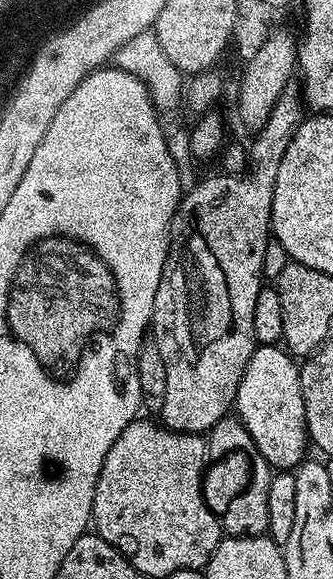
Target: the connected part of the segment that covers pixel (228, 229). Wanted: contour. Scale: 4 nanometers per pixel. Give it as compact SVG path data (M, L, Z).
M289 82L283 89L281 99L271 109L266 123L259 130L257 140L253 147L248 148L249 166L247 170L239 175L226 175L216 173L210 179L203 178L184 192L182 201L173 214L173 220L169 226L169 256L163 269L163 277L159 281L159 293L155 293L155 309L153 310L153 321L151 324L151 339L157 344L159 354L163 356L163 366L167 368L167 393L163 393L163 409L159 413L159 419L164 426L171 431L179 431L182 435L201 435L207 433L218 423L220 419L226 418L234 410L237 401L237 390L239 381L243 381L247 361L251 361L253 352L259 344L255 337L255 297L259 297L263 286L263 249L271 242L271 209L273 208L273 194L275 193L275 177L279 173L279 164L283 161L283 153L287 153L287 145L291 145L291 137L295 137L295 129L299 129L303 118L303 96L301 88L296 82Z

